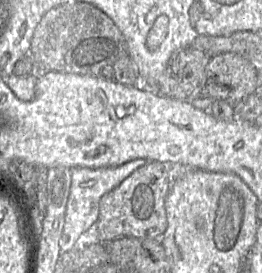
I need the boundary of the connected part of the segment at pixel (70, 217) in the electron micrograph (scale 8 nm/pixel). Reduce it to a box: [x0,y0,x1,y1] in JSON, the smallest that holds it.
[59,158,147,254]

